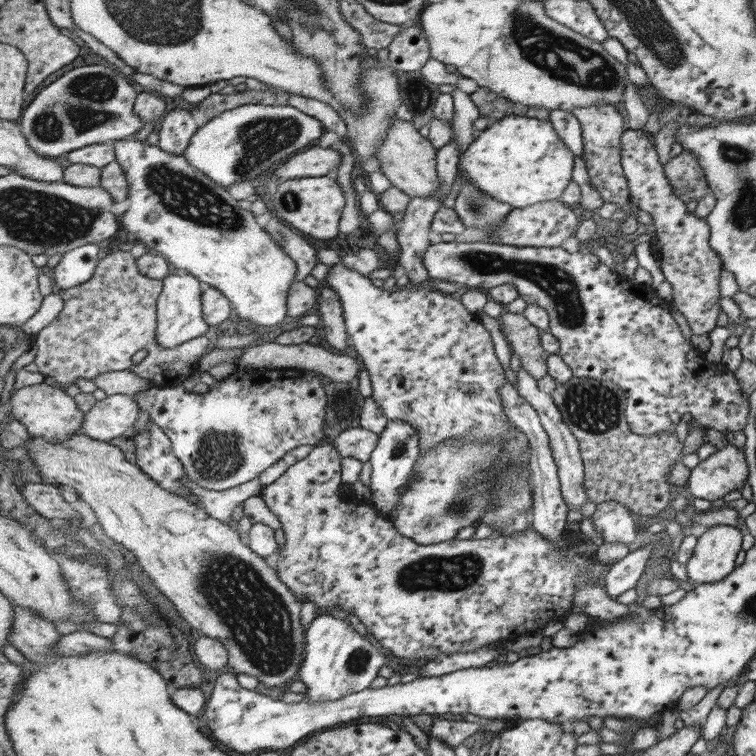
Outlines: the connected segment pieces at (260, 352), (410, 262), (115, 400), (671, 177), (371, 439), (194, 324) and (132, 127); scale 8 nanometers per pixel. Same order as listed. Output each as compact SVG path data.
M309 341L296 345L265 342L260 345L255 345L254 347L247 347L237 364L237 368L239 368L239 371L257 369L312 370L323 377L331 378L333 381L351 382L358 376L359 372L363 370L364 364L355 356L350 356L349 354L336 355L329 350L325 350L325 348L321 346L309 343Z
M412 198L405 219L399 225L397 242L401 246L397 259L415 288L427 284L430 273L423 262L424 252L429 248L428 230L437 212L443 207L439 198Z
M127 394L100 395L99 401L85 413L83 432L98 441L130 434L141 414L140 404Z
M687 151L670 158L664 166L664 174L672 187L673 195L686 204L691 200L699 201L710 192L705 183L705 173L699 167L697 158Z
M359 426L342 432L332 442L341 453L342 458L355 457L367 462L377 448L380 436L372 430Z
M175 271L164 279L164 289L158 300L157 342L161 348L175 348L209 332L209 325L203 316L202 294L206 289L195 276Z
M93 64L71 69L43 88L29 103L29 108L19 122L21 134L27 137L27 144L37 155L47 159L68 156L85 146L131 139L144 124L134 109L139 91L129 77L119 73L113 66Z

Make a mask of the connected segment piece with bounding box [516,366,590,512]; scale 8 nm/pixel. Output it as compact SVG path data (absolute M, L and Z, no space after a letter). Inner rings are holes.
M523 366L516 373L516 388L520 392L520 395L524 396L527 402L530 402L537 409L542 425L550 436L550 446L554 459L558 464L563 496L565 497L566 503L570 506L570 510L579 512L581 506L590 501L585 488L585 463L580 449L580 440L576 434L573 434L569 425L563 421L560 408L554 401L552 394L542 391L539 386L539 381L533 378L533 375L529 374L529 371Z

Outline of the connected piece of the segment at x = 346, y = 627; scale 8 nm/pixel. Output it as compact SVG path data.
M320 615L311 624L307 631L306 650L299 680L307 687L305 699L311 702L339 700L369 689L389 660L381 648L361 636L346 618L341 620L330 615Z

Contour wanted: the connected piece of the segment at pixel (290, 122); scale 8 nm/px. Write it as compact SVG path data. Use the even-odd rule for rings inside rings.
M251 103L228 110L207 121L193 136L187 152L184 154L191 166L195 166L207 178L217 182L219 186L229 187L241 181L252 181L259 174L267 172L281 160L287 161L289 156L303 153L303 148L313 146L324 134L325 128L321 119L301 112L294 106L262 105Z

